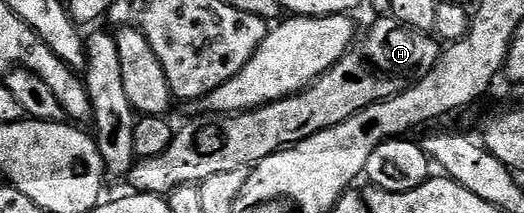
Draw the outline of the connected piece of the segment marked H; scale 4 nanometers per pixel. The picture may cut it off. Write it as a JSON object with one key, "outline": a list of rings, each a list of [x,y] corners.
{"outline":[[[381,16],[377,23],[370,28],[365,34],[365,39],[358,41],[356,45],[345,51],[345,55],[338,60],[327,73],[322,74],[320,78],[311,86],[305,87],[304,90],[299,94],[290,94],[287,98],[281,98],[278,102],[266,102],[264,106],[256,107],[252,110],[247,110],[239,114],[234,114],[232,116],[201,116],[205,118],[197,118],[194,122],[189,122],[185,127],[178,129],[174,133],[171,144],[167,148],[167,152],[163,152],[159,156],[154,158],[143,158],[140,159],[133,166],[131,171],[127,175],[127,182],[133,185],[132,189],[139,194],[158,194],[162,196],[168,196],[172,190],[179,188],[180,186],[192,186],[194,184],[199,184],[203,180],[207,180],[207,176],[216,176],[219,172],[231,172],[235,168],[240,166],[254,167],[258,162],[263,161],[267,156],[274,154],[276,150],[284,150],[286,146],[295,146],[298,142],[304,140],[304,138],[310,138],[315,132],[323,132],[327,128],[332,126],[338,126],[343,124],[343,120],[347,120],[351,116],[355,116],[363,108],[367,108],[371,104],[376,102],[381,102],[385,98],[394,98],[397,94],[402,94],[404,90],[409,89],[410,86],[414,86],[417,81],[423,76],[427,76],[427,72],[431,72],[435,68],[438,58],[441,57],[442,47],[439,45],[438,39],[434,37],[432,33],[415,30],[412,26],[403,26],[400,22],[396,22],[392,16]]]}

